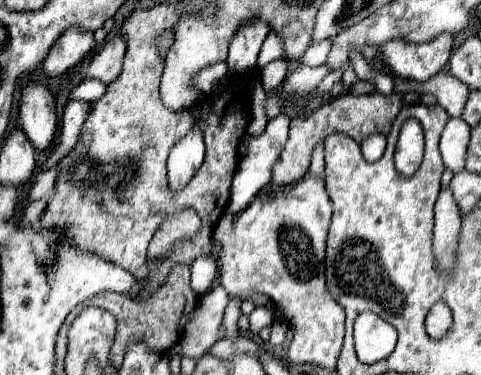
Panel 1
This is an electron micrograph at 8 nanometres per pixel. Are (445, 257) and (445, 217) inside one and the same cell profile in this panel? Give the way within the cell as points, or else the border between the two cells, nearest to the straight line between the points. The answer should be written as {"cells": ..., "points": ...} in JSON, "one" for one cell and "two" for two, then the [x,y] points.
{"cells":"one","points":[[442,237]]}

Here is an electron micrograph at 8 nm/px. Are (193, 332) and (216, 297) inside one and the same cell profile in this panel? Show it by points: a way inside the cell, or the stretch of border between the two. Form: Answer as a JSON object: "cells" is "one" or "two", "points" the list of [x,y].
{"cells":"one","points":[[205,315]]}

